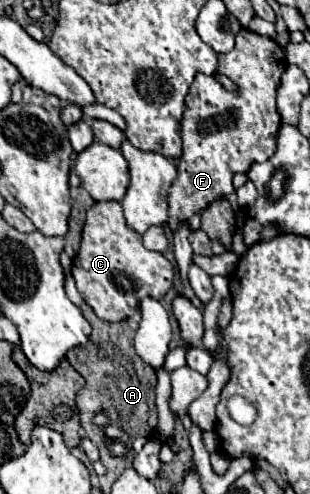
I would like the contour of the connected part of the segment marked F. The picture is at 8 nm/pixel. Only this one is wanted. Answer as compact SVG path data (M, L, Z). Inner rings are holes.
M242 28L234 50L218 54L216 72L198 74L194 78L186 96L186 110L182 118L184 148L178 160L178 178L168 190L168 226L172 232L214 200L232 194L234 174L246 174L254 162L264 162L274 154L278 128L282 124L276 108L276 96L284 70L284 50L274 40ZM218 74L228 76L238 86L238 92L228 92L218 82Z

